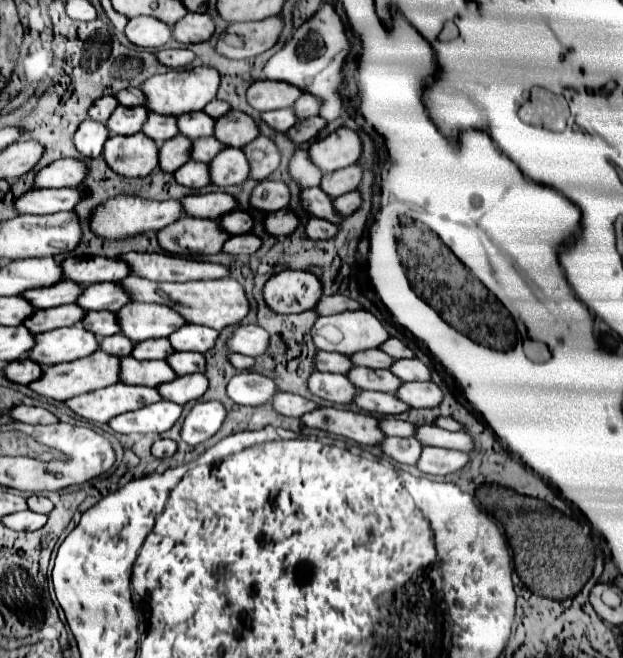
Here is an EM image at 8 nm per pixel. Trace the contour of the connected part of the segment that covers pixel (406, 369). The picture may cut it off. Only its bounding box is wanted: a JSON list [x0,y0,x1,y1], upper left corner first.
[389,358,431,382]

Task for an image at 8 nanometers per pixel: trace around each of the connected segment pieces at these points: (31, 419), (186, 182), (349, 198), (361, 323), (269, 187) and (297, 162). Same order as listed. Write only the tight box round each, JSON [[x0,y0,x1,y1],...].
[[9,404,57,424],[173,160,209,188],[333,192,361,216],[313,310,389,354],[249,180,289,212],[287,146,323,184]]

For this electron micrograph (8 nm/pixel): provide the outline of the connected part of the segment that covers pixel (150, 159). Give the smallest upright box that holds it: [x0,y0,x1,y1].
[103,132,157,178]

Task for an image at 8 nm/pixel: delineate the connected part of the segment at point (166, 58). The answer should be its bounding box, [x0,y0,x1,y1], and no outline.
[155,48,193,68]

